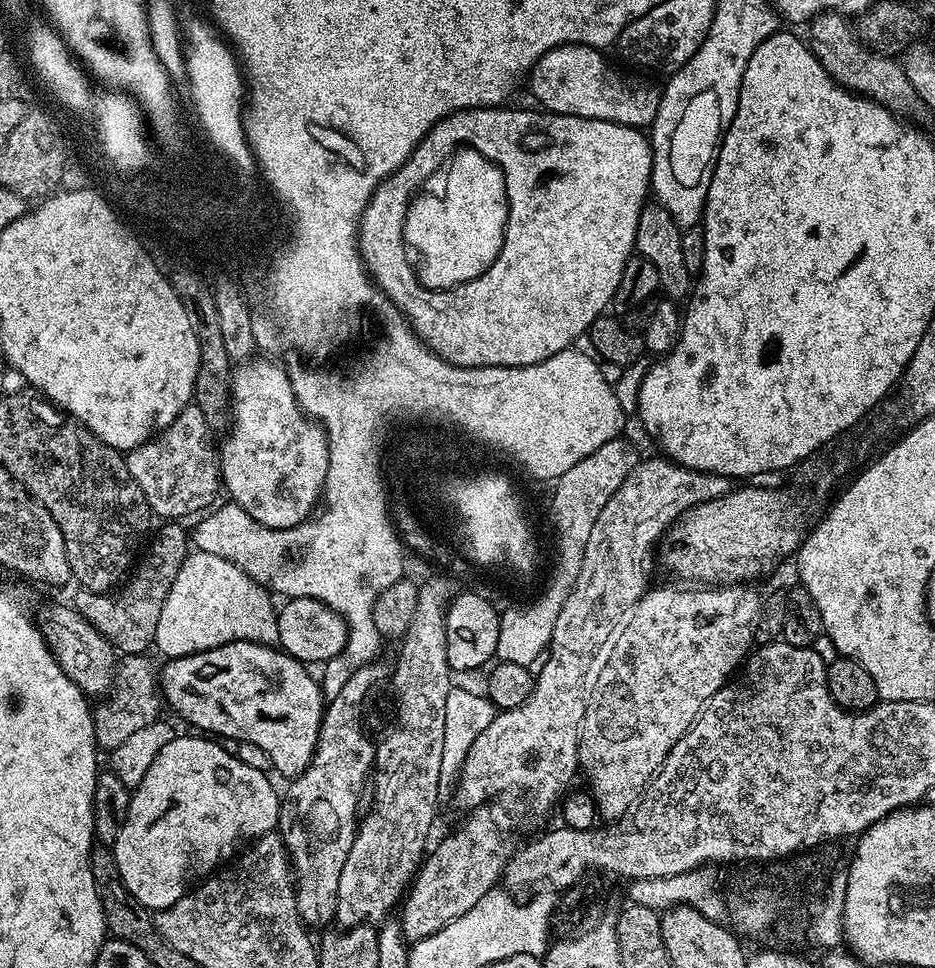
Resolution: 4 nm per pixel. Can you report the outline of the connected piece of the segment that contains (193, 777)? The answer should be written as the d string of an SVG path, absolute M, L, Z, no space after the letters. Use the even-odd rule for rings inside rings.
M173 735L172 740L166 742L166 746L162 746L162 750L158 750L158 758L154 758L154 763L150 765L150 770L146 770L146 778L142 778L140 785L131 793L132 801L128 807L124 825L115 844L111 845L112 855L116 857L118 874L126 886L126 890L140 905L149 910L159 910L178 902L178 898L182 898L188 893L193 885L203 881L205 877L215 873L221 867L222 861L220 859L224 859L224 862L231 861L237 855L238 850L243 849L245 845L260 836L273 831L280 822L282 796L279 791L276 793L275 786L268 781L269 773L267 771L260 771L251 766L246 766L246 763L240 761L228 748L223 748L215 739L209 738L207 735L192 735L196 736Z

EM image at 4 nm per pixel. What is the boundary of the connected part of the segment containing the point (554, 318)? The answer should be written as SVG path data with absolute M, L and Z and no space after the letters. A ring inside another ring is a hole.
M501 106L501 107L499 107L499 108L463 108L463 109L462 109L462 110L458 110L458 111L457 111L457 112L452 112L452 113L451 113L451 114L450 114L450 115L448 115L448 116L443 116L443 117L442 117L442 118L441 118L441 120L440 120L440 121L439 121L439 122L437 122L437 123L436 123L436 124L433 124L433 125L432 125L432 128L431 128L431 129L430 129L430 130L429 130L429 132L425 132L425 134L424 134L424 137L422 137L422 138L421 138L421 139L420 139L420 141L418 141L418 143L417 143L417 145L416 145L416 147L415 147L415 148L413 148L413 149L411 149L411 151L409 151L409 153L408 153L408 160L407 160L407 161L406 161L406 163L405 163L405 164L402 164L402 165L401 165L401 166L400 166L400 168L399 168L399 169L398 169L398 170L394 170L394 171L393 171L393 172L389 172L389 173L387 173L387 175L385 175L385 177L384 177L384 179L383 179L383 180L381 180L381 181L379 181L379 183L377 183L377 185L376 185L376 189L375 189L375 190L374 190L374 194L373 194L373 195L372 195L372 196L370 196L370 197L368 197L368 205L367 205L367 206L366 206L366 210L365 210L365 211L364 211L364 213L362 213L362 219L361 219L361 221L360 221L360 226L359 226L359 229L358 229L358 247L359 247L359 249L360 249L360 258L361 258L361 261L362 261L362 264L363 264L363 267L364 267L364 268L365 268L365 269L366 269L366 272L369 272L369 274L370 274L370 275L372 275L372 276L373 276L373 278L374 278L374 279L376 279L376 280L373 280L373 281L374 281L374 284L375 284L375 287L377 287L377 288L379 288L379 289L380 289L380 291L381 291L381 292L385 292L385 293L386 293L386 294L387 294L387 296L388 296L388 297L390 297L390 298L391 298L391 300L392 300L392 302L393 302L393 304L395 304L395 305L396 305L396 307L397 307L397 308L399 308L399 309L400 309L400 311L401 311L401 312L403 312L403 314L404 314L404 319L405 319L405 320L407 320L407 321L408 321L408 323L409 323L409 325L410 325L410 327L411 327L411 329L412 329L412 331L413 331L413 333L414 333L414 335L415 335L415 336L416 336L416 337L417 337L417 338L419 338L419 340L421 340L421 341L422 341L422 342L423 342L423 344L424 344L424 345L426 345L426 347L428 347L428 349L429 349L429 350L431 350L431 352L433 352L433 353L434 353L434 354L438 354L438 355L439 355L439 356L441 356L441 358L443 358L443 359L444 359L444 360L445 360L445 361L446 361L446 362L450 362L450 363L451 363L451 364L453 364L453 365L454 365L454 366L462 366L462 367L463 367L463 368L464 368L464 369L466 369L466 370L479 370L479 369L482 369L482 368L485 368L485 367L486 367L486 366L502 366L502 367L503 367L503 368L521 368L521 367L522 367L522 366L530 366L530 365L531 365L531 364L537 364L537 363L538 363L538 362L542 362L542 361L543 361L543 360L545 360L545 359L546 359L546 358L550 358L550 357L551 357L551 356L553 356L553 355L554 355L554 354L558 354L558 353L559 353L559 352L565 352L565 351L566 351L566 349L567 349L567 348L571 348L571 347L573 347L573 345L575 345L575 343L576 343L576 340L577 340L577 339L578 339L578 338L579 338L579 336L582 336L582 335L585 335L585 333L587 333L587 330L588 330L588 327L590 327L590 326L591 326L591 325L592 325L592 324L593 324L593 323L594 323L594 321L596 321L596 320L597 320L597 319L598 319L598 317L600 317L600 316L601 316L601 315L602 315L602 313L603 313L603 312L604 312L604 311L605 311L605 309L607 309L607 308L608 308L608 307L609 307L609 305L611 305L611 303L612 303L612 299L613 299L613 298L614 298L614 294L615 294L615 293L616 293L616 291L617 291L617 290L618 290L618 282L622 282L622 270L626 270L626 262L627 262L627 261L628 261L628 260L629 260L629 259L630 259L630 257L632 257L632 255L633 255L633 254L634 254L634 249L635 249L635 246L636 246L636 235L637 235L637 234L638 234L638 218L639 218L639 217L640 217L640 214L641 214L641 212L642 212L642 210L643 210L643 209L644 209L644 205L645 205L645 203L646 203L646 201L647 201L647 200L648 200L648 199L649 199L649 196L650 196L650 185L651 185L651 182L652 182L652 146L651 146L651 143L650 143L650 140L649 140L649 137L648 137L648 136L647 136L647 135L645 135L645 133L644 133L644 132L643 132L643 131L641 131L641 129L639 129L639 128L632 128L632 127L631 127L631 126L630 126L630 125L629 125L629 124L619 124L619 123L618 123L618 122L606 122L606 121L605 121L605 120L595 120L595 119L594 119L594 118L578 118L578 117L577 117L577 116L560 116L560 115L558 115L558 113L557 113L557 112L546 112L546 111L543 111L543 110L535 110L535 111L536 111L536 112L531 112L531 110L530 110L530 109L528 109L528 108L512 108L512 107L513 107L513 106ZM444 144L452 144L452 145L451 145L451 146L467 146L467 147L469 147L469 148L473 148L473 149L474 149L474 150L478 150L478 154L482 154L482 155L483 155L483 156L485 156L485 158L486 158L486 159L487 159L487 160L492 160L492 161L493 161L493 162L494 162L494 163L495 163L495 164L497 164L497 166L498 166L498 167L500 167L500 168L501 168L501 169L502 169L502 171L504 171L504 181L505 181L505 182L506 182L506 194L507 194L507 195L508 195L508 207L509 207L509 209L510 209L510 218L509 218L509 219L508 219L508 221L507 221L507 222L506 222L506 230L505 230L505 231L504 231L504 241L503 241L503 242L502 242L502 250L501 250L501 251L500 251L500 253L499 253L499 254L498 254L498 258L497 258L497 259L496 259L496 261L494 261L494 262L493 262L493 263L492 263L492 264L491 264L491 266L489 266L489 268L487 268L487 269L486 269L486 271L485 271L485 272L483 272L483 273L482 273L482 275L481 275L481 276L479 276L479 277L478 277L478 278L474 278L474 279L473 279L473 280L471 280L471 281L470 281L470 282L466 282L466 283L465 283L465 284L459 284L459 285L458 285L458 286L457 286L457 288L445 288L445 289L443 289L443 290L437 290L437 289L435 289L435 288L425 288L425 287L424 287L424 285L423 285L423 284L421 284L421 283L420 283L420 278L419 278L419 275L417 275L417 273L416 273L416 272L415 272L415 271L414 271L414 268L413 268L413 265L412 265L412 268L411 268L411 266L410 266L410 265L408 265L408 256L409 256L409 257L410 257L410 252L409 252L409 249L408 249L408 248L407 248L407 247L406 247L406 245L405 245L405 243L404 243L404 226L403 226L403 223L401 223L401 221L400 221L400 220L399 220L399 219L397 219L397 217L396 217L396 220L395 220L395 218L394 218L394 217L392 217L392 216L388 216L388 208L400 208L400 209L399 209L399 210L404 210L404 209L407 209L407 207L408 207L408 205L409 205L409 204L411 204L411 203L412 203L412 201L413 201L413 199L414 199L414 197L415 197L415 196L416 196L416 195L417 195L417 193L419 193L419 192L420 192L420 191L421 191L421 189L423 189L423 188L424 188L424 187L425 187L425 184L424 184L424 176L432 176L432 175L433 175L433 176L432 176L432 177L435 177L435 176L436 176L436 175L437 175L437 173L439 173L439 172L440 172L440 171L441 171L441 168L442 168L442 165L443 165L443 164L444 164L444 163L445 163L445 160L446 160L446 152L445 152L445 156L444 156Z

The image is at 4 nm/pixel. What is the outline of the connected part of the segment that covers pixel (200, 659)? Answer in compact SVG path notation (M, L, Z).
M239 640L238 642L230 642L229 644L223 644L217 648L211 648L205 652L196 652L193 656L174 656L167 661L168 664L163 669L162 667L158 672L158 683L160 685L160 691L162 693L162 700L165 705L168 704L185 720L188 724L193 724L193 729L199 730L204 734L211 734L213 737L224 737L229 742L253 743L258 746L259 749L264 750L269 756L269 762L273 769L280 771L282 775L288 776L287 778L295 778L301 776L306 770L306 766L312 760L312 755L316 749L316 743L318 742L318 734L320 733L320 723L324 717L324 709L326 707L326 701L324 699L324 693L320 690L317 677L311 676L309 665L304 664L300 660L296 660L287 653L281 651L279 647L270 644L259 644L258 642L246 642L245 640Z

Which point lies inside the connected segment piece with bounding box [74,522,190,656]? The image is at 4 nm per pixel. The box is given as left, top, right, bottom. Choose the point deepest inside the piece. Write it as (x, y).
(129, 621)

